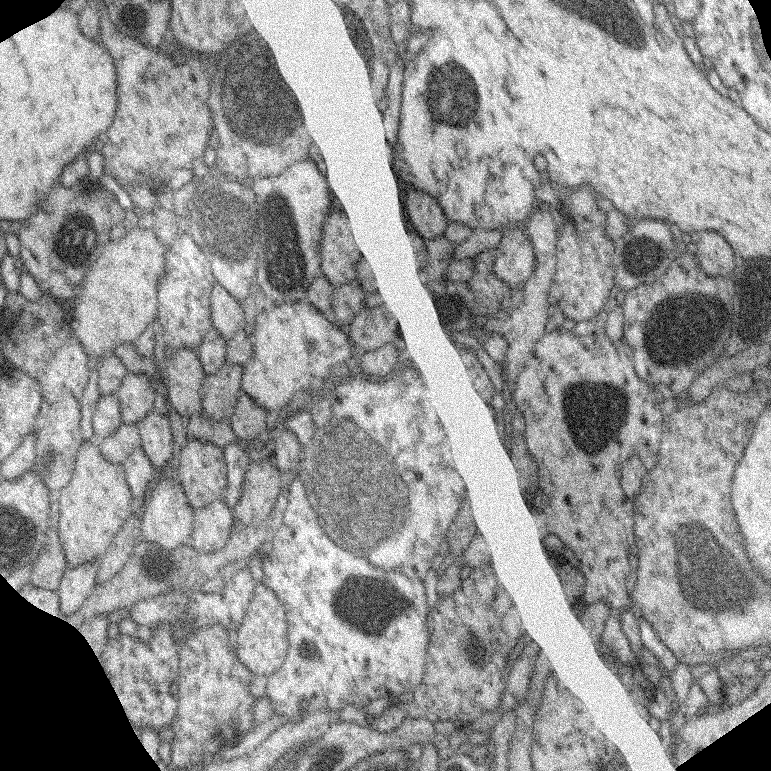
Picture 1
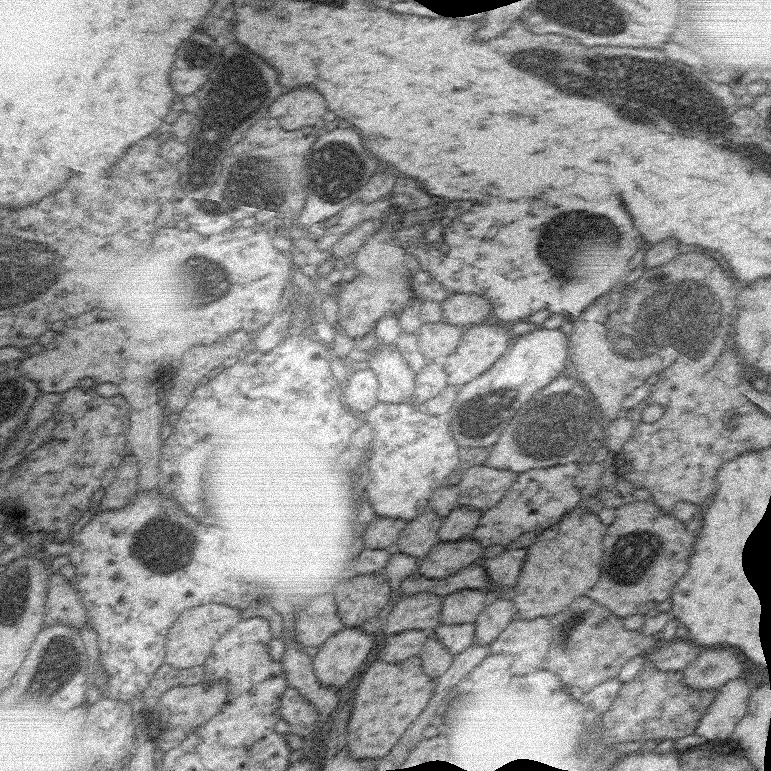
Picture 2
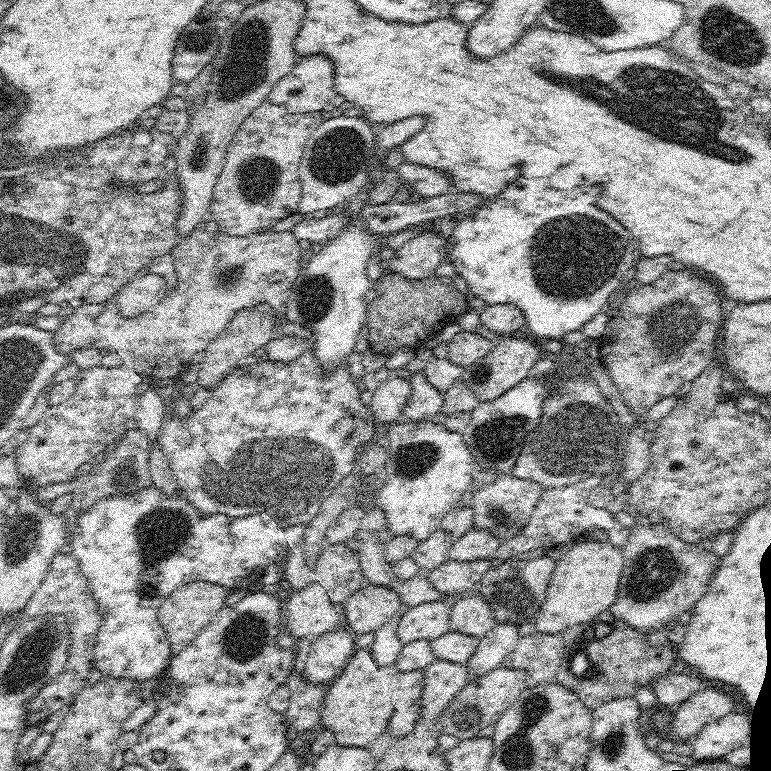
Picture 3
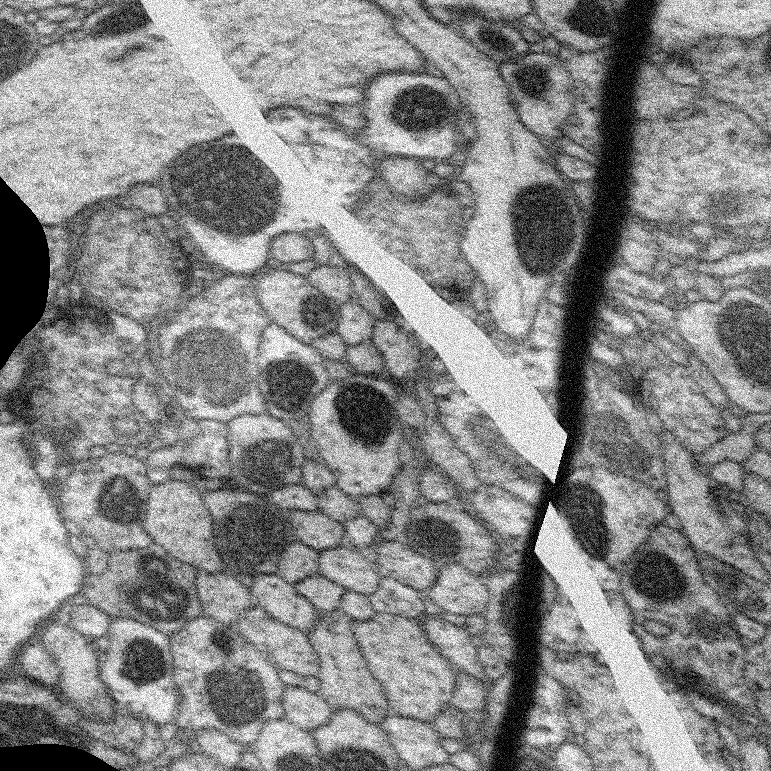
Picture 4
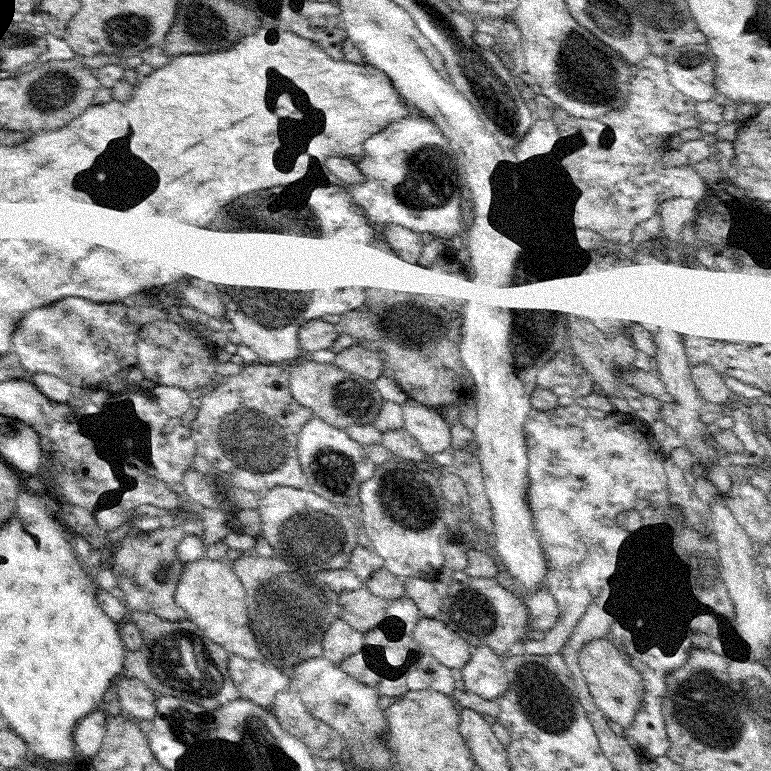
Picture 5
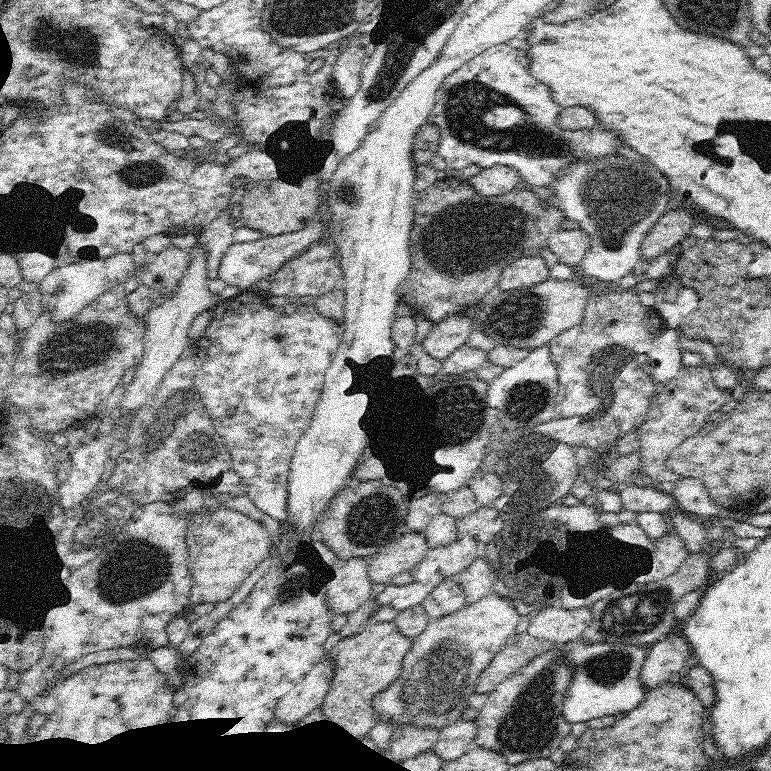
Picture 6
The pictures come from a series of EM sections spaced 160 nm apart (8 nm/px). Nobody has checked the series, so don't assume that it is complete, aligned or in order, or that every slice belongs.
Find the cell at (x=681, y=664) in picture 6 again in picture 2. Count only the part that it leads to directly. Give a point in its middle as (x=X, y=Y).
(x=670, y=656)

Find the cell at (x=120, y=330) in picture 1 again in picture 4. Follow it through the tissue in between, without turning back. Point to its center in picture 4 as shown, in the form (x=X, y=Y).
(x=176, y=517)

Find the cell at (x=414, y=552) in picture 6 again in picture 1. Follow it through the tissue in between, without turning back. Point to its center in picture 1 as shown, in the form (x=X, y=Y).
(x=203, y=475)

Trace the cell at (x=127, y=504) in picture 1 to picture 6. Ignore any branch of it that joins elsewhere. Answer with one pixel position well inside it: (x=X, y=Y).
(x=369, y=660)

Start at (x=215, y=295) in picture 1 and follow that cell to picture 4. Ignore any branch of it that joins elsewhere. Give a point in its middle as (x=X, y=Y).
(x=263, y=454)

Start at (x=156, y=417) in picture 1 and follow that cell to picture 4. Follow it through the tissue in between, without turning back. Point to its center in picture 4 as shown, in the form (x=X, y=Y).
(x=353, y=573)

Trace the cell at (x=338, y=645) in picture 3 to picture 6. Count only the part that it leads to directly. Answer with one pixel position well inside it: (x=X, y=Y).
(x=307, y=694)

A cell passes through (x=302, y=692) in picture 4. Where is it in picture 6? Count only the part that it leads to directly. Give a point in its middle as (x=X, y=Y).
(x=457, y=738)

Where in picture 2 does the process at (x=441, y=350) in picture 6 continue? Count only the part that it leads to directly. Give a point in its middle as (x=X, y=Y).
(x=361, y=392)

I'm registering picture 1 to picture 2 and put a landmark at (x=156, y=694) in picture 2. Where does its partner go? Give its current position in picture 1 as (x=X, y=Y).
(x=239, y=708)

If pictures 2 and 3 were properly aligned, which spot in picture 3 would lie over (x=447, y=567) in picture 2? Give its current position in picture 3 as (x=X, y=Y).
(x=465, y=573)

